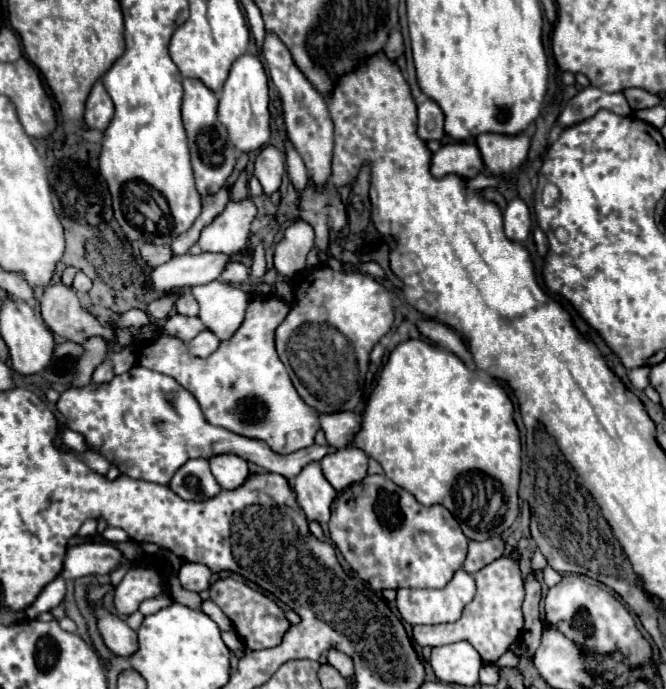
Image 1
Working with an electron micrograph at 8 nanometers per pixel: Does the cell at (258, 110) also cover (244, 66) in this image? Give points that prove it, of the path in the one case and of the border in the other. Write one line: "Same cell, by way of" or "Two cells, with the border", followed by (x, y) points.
Same cell, by way of (252, 82)

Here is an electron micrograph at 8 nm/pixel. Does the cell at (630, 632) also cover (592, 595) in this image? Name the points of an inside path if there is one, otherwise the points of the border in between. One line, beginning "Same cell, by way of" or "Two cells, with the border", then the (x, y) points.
Same cell, by way of (625, 640)

